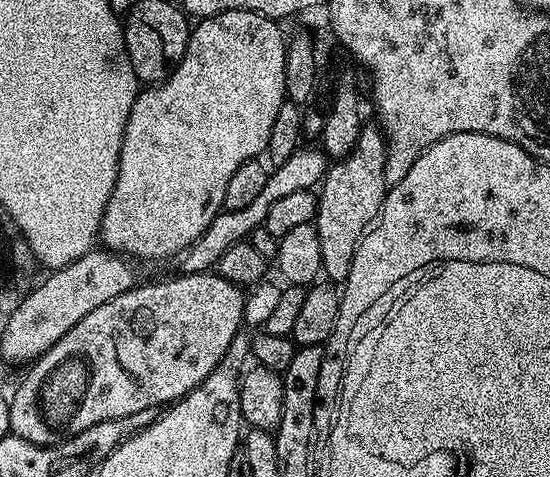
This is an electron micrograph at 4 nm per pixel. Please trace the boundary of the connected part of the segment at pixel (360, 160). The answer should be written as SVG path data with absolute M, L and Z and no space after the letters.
M367 124L359 131L353 152L347 158L338 159L323 175L314 225L321 240L322 273L328 283L346 283L359 242L383 209L383 199L389 189L385 180L386 159L387 144L382 130L378 125Z

